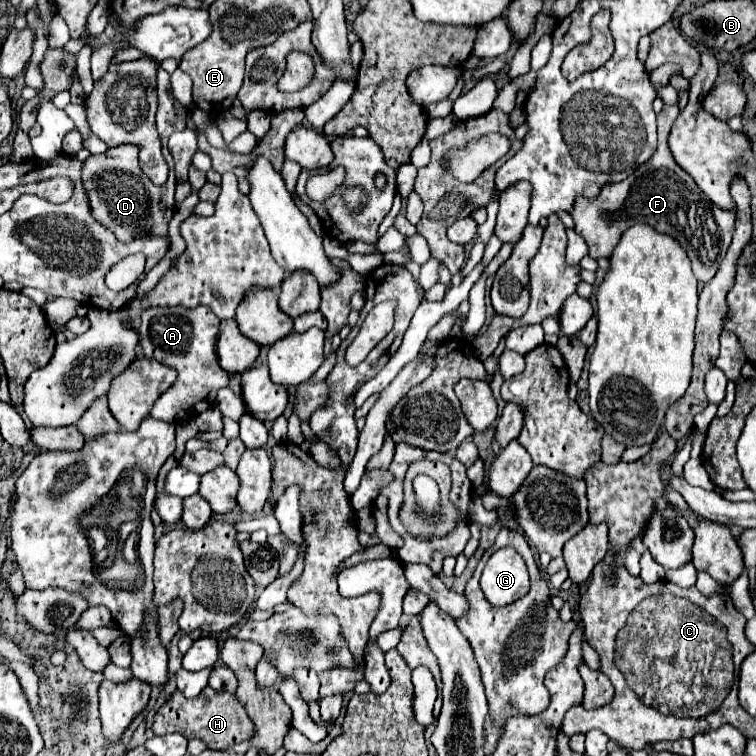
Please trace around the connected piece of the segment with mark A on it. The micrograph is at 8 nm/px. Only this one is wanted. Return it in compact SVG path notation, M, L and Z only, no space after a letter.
M147 307L137 327L141 349L147 359L155 359L177 371L177 381L167 389L151 409L151 417L161 421L177 421L181 413L199 415L215 405L217 391L227 387L229 375L219 367L215 355L219 319L209 307Z

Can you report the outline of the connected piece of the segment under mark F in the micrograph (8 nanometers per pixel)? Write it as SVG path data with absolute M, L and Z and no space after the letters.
M665 105L663 111L657 115L659 147L653 153L653 157L641 167L637 167L637 171L629 175L625 181L603 187L599 199L575 203L575 211L571 213L571 217L575 221L575 233L579 233L587 241L589 255L593 259L609 259L621 235L631 225L649 225L655 231L673 237L687 251L697 281L709 283L715 277L719 263L723 261L723 255L731 245L731 237L735 231L735 211L723 211L715 207L701 193L693 177L687 175L675 163L667 145L667 137L677 115L677 105Z

